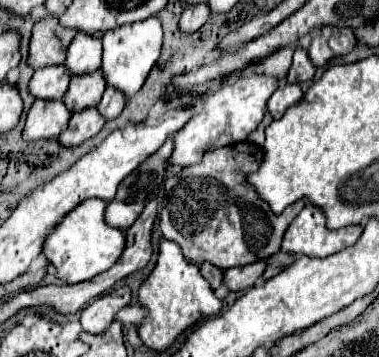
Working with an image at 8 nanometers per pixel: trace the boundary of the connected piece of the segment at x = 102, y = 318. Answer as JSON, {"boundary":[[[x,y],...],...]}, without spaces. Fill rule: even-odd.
{"boundary":[[[128,285],[116,287],[106,295],[90,301],[82,311],[80,323],[88,333],[102,333],[116,317],[116,313],[132,301],[132,289]]]}

